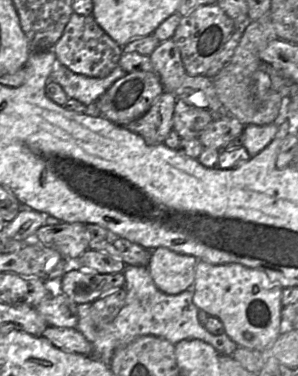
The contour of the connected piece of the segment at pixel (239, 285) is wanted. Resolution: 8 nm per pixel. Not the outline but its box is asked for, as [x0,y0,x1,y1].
[193,260,282,350]

